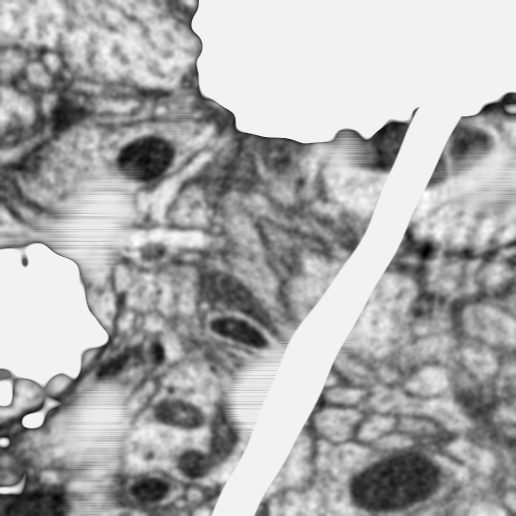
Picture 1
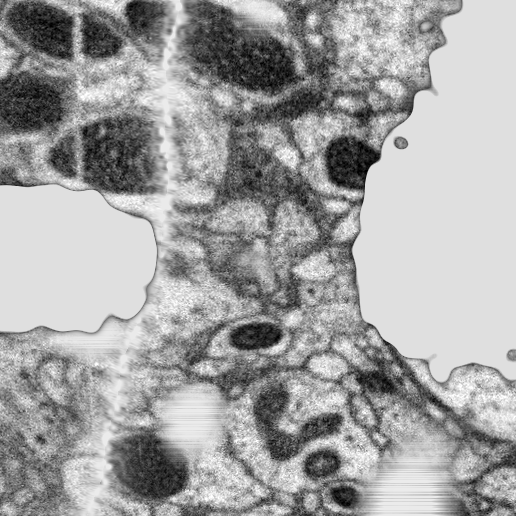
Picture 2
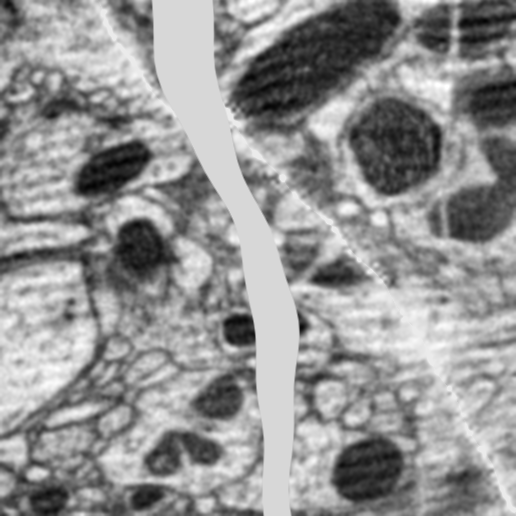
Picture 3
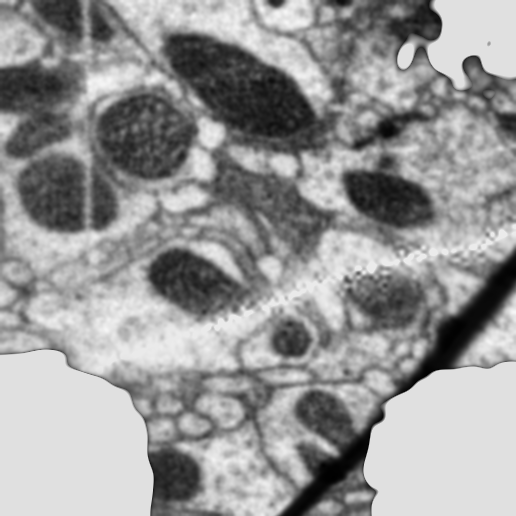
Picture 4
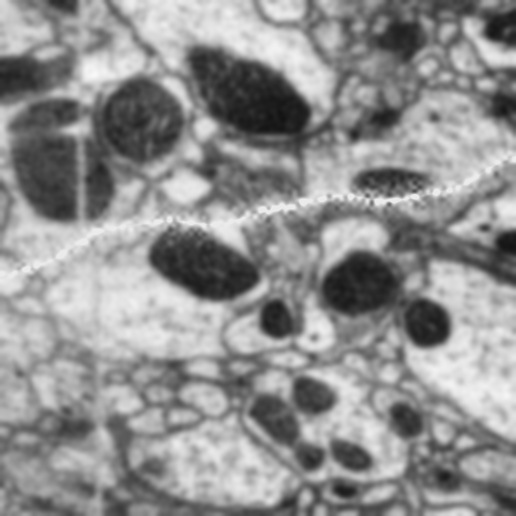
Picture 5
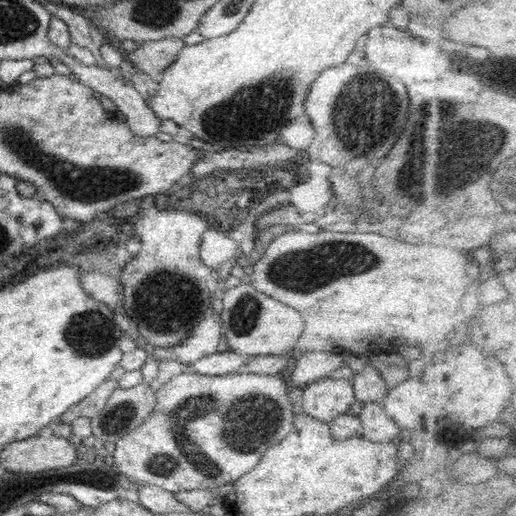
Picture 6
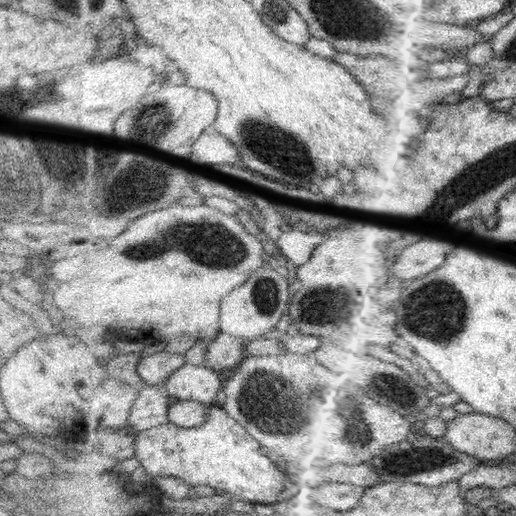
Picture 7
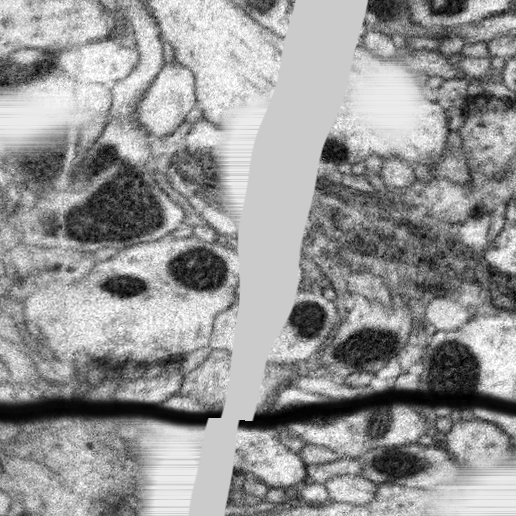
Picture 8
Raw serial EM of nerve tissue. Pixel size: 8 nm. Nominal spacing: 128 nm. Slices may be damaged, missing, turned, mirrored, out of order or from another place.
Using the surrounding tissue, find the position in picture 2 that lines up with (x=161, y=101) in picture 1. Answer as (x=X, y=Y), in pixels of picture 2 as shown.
(x=346, y=89)

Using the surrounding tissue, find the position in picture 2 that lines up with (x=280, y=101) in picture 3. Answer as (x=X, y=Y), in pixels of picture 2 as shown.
(x=262, y=90)

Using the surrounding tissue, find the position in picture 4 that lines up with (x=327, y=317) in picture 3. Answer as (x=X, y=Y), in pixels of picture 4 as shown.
(x=244, y=336)

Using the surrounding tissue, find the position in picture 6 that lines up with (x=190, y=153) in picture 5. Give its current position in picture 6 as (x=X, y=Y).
(x=313, y=163)

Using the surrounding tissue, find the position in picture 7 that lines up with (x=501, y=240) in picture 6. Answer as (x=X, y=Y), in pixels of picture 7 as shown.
(x=17, y=251)

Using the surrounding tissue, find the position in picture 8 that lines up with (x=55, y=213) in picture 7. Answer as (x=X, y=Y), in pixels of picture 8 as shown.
(x=27, y=229)

